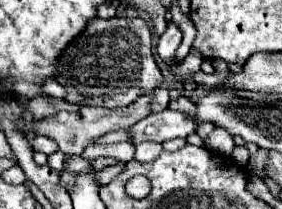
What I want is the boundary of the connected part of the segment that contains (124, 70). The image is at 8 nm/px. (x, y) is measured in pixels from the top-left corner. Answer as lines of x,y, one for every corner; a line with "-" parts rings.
140,16
90,20
84,32
66,46
56,64
54,80
68,90
64,100
70,104
118,108
150,94
162,84
162,72
150,52
150,38
148,22

